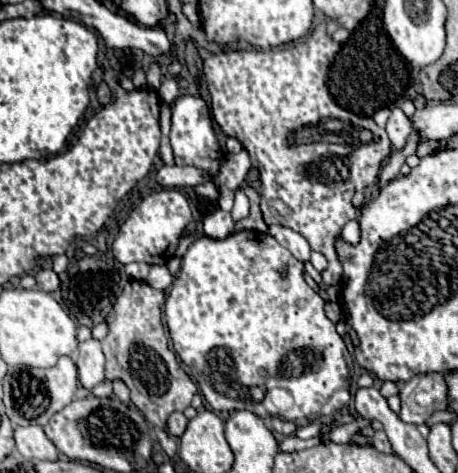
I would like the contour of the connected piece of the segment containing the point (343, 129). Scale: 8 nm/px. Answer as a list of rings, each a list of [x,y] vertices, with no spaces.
[[[319,23],[311,29],[311,33],[307,35],[305,41],[293,43],[291,47],[277,47],[271,51],[261,51],[261,49],[249,49],[249,51],[229,51],[229,53],[213,53],[203,61],[203,73],[205,73],[205,81],[207,81],[207,89],[211,95],[211,115],[213,121],[221,127],[221,131],[229,137],[235,137],[243,149],[249,153],[253,167],[259,169],[261,175],[261,213],[267,225],[285,225],[297,233],[301,233],[307,243],[311,245],[313,251],[319,251],[321,255],[325,255],[325,259],[329,261],[327,267],[322,273],[323,282],[329,286],[340,286],[343,277],[343,267],[339,261],[339,255],[335,251],[335,241],[341,237],[341,231],[345,227],[347,221],[357,219],[357,209],[353,207],[353,195],[356,190],[365,189],[373,184],[379,175],[381,163],[391,155],[391,141],[389,135],[383,127],[379,127],[371,115],[355,115],[343,107],[339,107],[333,99],[333,95],[329,93],[329,85],[327,85],[327,77],[329,77],[329,67],[335,59],[335,55],[339,53],[341,43],[335,41],[329,33],[325,23]]]

